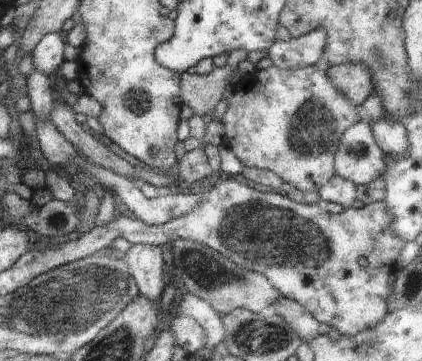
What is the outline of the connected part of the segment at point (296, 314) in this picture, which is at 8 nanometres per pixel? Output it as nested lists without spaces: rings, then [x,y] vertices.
[[[286,297],[278,298],[270,312],[285,320],[286,324],[292,327],[296,336],[302,340],[302,343],[310,342],[312,338],[320,336],[318,330],[320,323],[318,320],[295,300],[287,299]]]

